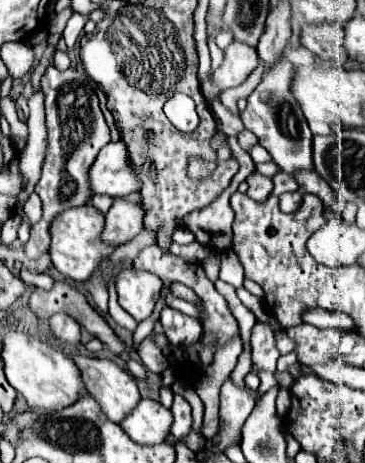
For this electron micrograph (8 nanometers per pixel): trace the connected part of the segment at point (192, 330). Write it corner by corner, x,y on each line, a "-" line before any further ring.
164,307
160,313
160,323
168,341
176,347
190,347
202,335
202,323
194,317
188,317
176,309

